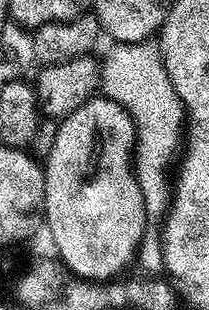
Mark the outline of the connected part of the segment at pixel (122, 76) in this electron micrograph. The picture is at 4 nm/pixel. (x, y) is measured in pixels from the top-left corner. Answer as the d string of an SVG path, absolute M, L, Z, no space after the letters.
M155 40L133 45L116 43L102 57L102 93L132 116L136 125L134 168L149 222L163 222L174 200L173 182L168 182L168 164L181 152L186 137L186 110L170 83L159 44Z

